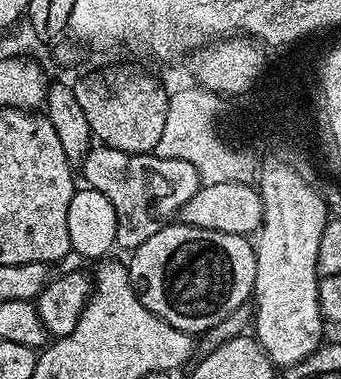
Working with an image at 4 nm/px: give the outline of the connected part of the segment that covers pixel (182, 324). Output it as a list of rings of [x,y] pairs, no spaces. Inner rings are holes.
[[[170,223],[163,226],[147,243],[139,243],[137,249],[128,254],[127,268],[131,287],[147,307],[159,319],[163,319],[171,327],[181,329],[190,335],[200,335],[215,327],[215,323],[227,319],[231,311],[242,308],[253,296],[255,283],[255,251],[254,242],[248,236],[223,231],[207,231],[199,227]]]

